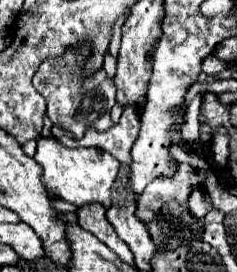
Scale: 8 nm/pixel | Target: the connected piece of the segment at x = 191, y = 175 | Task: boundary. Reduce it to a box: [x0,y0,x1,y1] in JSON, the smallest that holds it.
[137,164,203,220]

